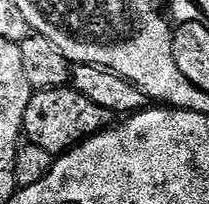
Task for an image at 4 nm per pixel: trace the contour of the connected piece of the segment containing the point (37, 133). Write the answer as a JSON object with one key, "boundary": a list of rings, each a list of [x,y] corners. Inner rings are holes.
{"boundary":[[[67,86],[55,87],[53,91],[38,91],[31,97],[33,99],[22,107],[22,135],[47,155],[59,157],[65,151],[79,147],[89,135],[96,135],[109,126],[110,113],[106,109],[83,99]]]}

